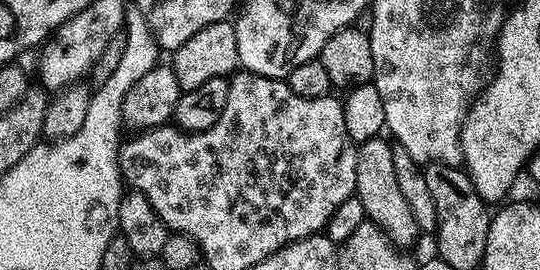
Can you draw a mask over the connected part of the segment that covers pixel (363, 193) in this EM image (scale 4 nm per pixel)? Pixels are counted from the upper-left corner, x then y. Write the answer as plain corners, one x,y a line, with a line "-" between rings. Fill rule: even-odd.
384,137
368,139
360,143
357,147
357,167
355,168
355,184
357,189
355,195
362,202
365,209
365,216
368,221
375,223
387,236
402,248
412,247
412,242
419,238
419,231
415,224
415,216
411,216
411,208
407,204
407,199
403,197
403,192
399,192
399,184
395,181
395,156
393,146
388,141
384,142

